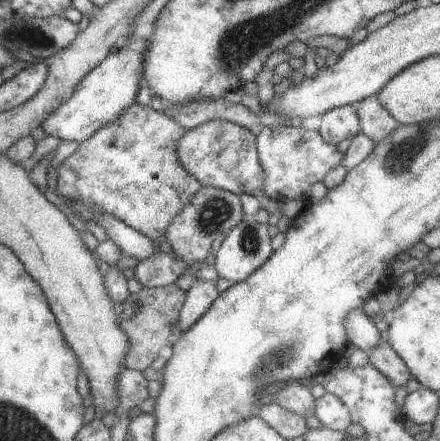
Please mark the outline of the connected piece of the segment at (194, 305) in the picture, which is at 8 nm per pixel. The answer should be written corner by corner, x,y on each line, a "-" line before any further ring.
196,280
186,292
186,299
176,322
176,328
180,332
187,332
206,313
219,294
217,280

